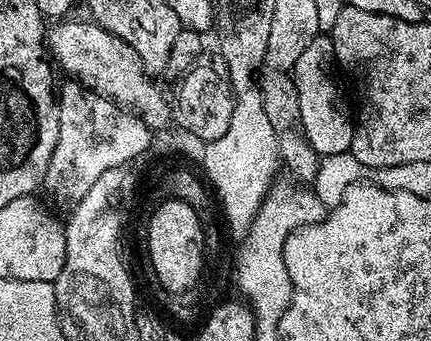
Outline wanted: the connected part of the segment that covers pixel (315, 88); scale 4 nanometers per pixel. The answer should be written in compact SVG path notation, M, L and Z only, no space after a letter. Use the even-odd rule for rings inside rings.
M327 35L315 36L302 50L298 66L294 66L294 86L298 86L298 107L302 109L302 126L310 146L320 157L342 154L349 151L354 138L354 112L342 97L336 96L336 80L332 77L332 68L336 64L336 55L331 39Z

